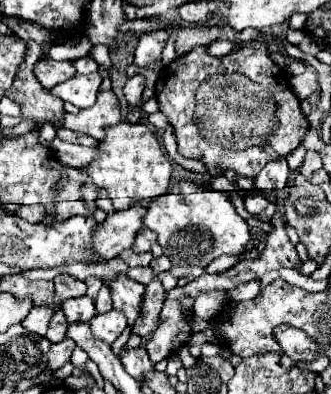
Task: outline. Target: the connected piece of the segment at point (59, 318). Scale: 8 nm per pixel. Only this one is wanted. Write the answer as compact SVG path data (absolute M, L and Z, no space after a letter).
M57 309L57 311L53 313L53 317L51 317L51 323L49 323L49 327L47 327L45 337L47 337L51 343L57 343L59 339L65 337L65 333L67 333L67 325L69 325L69 323L67 323L63 311Z

